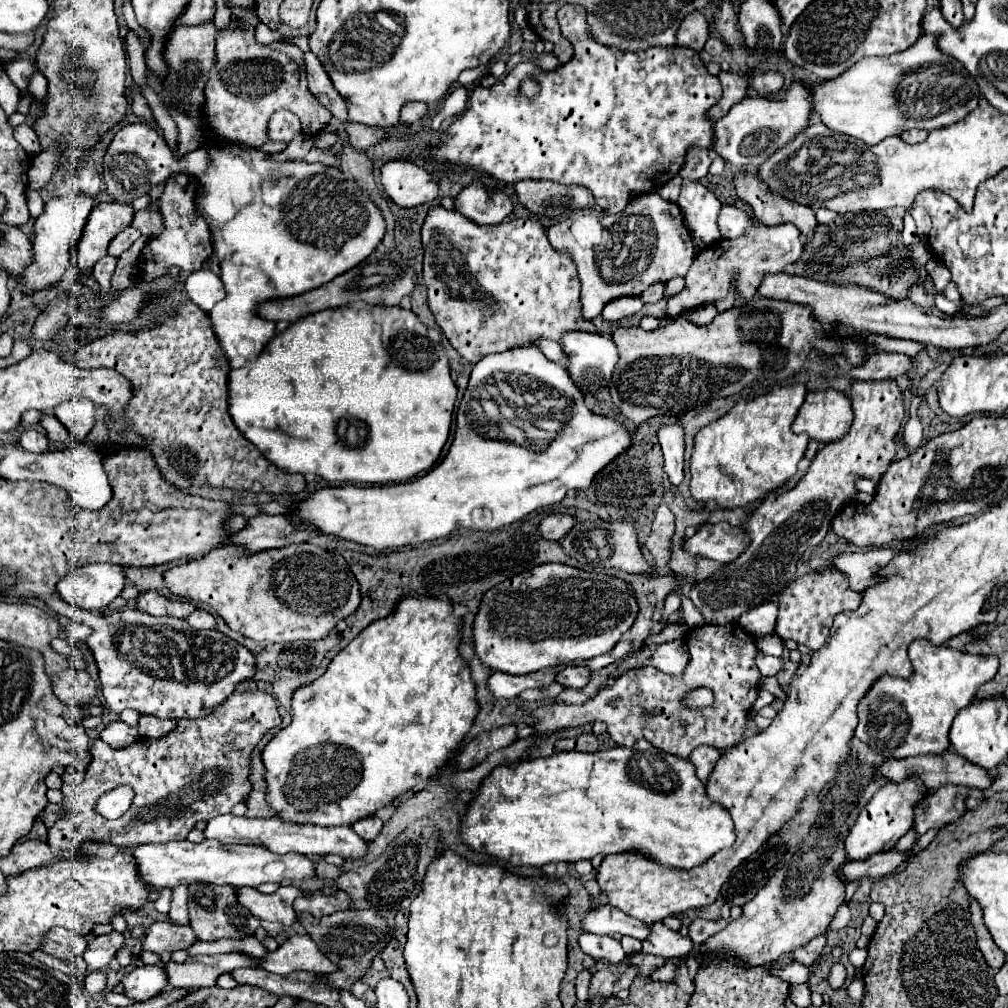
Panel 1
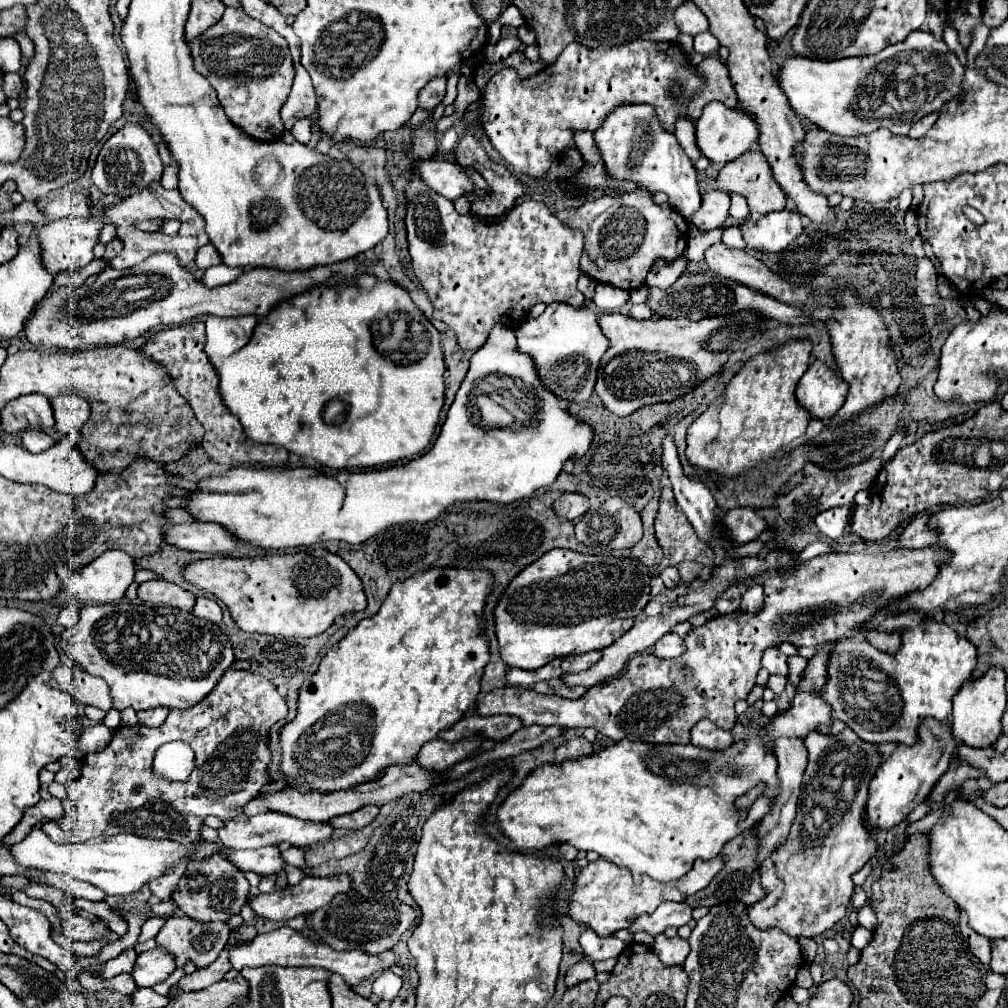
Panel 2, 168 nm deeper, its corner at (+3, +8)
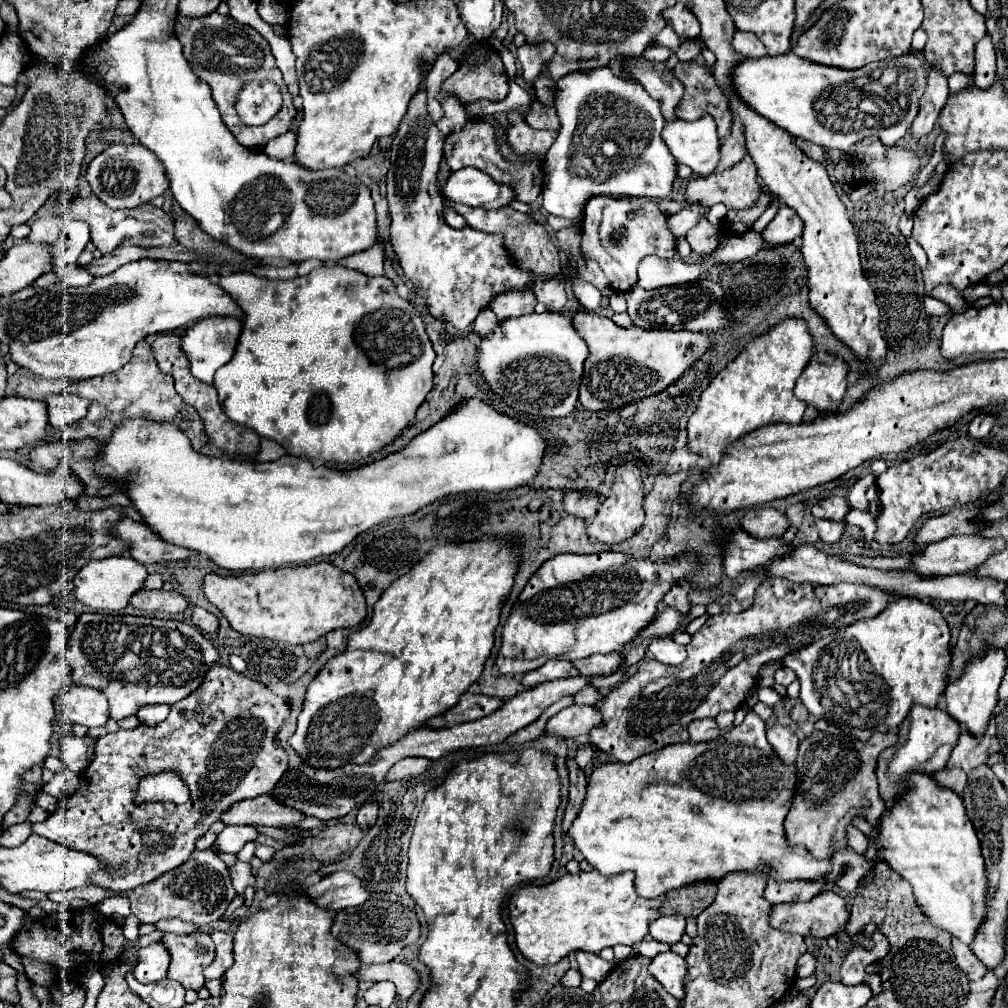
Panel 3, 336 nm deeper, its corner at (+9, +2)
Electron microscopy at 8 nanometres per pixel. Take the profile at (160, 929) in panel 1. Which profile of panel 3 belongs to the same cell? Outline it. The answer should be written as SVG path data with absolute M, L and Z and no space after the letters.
M165 932L161 940L169 954L171 966L167 978L181 982L185 988L199 992L205 984L203 968L215 960L215 948L209 934L195 932L191 936L179 936Z

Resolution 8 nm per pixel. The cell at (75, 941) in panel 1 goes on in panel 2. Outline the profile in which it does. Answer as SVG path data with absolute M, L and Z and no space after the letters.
M75 916L65 922L65 934L71 940L95 940L107 934L107 924L101 920L89 920L83 916Z

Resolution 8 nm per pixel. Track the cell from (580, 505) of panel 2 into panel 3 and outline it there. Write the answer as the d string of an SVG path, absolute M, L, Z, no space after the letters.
M575 490L575 492L565 494L563 504L565 504L565 510L571 514L581 516L581 518L591 518L597 514L601 500L597 494L591 494L587 490Z

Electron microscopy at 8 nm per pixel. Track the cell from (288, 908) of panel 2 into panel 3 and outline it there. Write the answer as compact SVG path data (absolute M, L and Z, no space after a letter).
M333 872L325 876L319 884L309 886L309 896L319 906L331 910L345 910L369 900L369 892L365 890L363 882L351 872Z

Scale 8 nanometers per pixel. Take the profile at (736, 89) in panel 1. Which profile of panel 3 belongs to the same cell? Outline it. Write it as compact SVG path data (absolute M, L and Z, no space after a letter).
M679 62L673 68L673 76L685 86L683 98L675 108L675 116L681 120L699 120L705 114L713 116L719 140L723 140L731 128L729 100L709 68L697 62Z

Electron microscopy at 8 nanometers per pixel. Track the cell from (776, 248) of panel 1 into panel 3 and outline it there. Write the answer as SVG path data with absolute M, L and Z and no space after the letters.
M781 206L777 216L763 230L763 238L765 238L765 242L769 242L773 246L781 246L781 244L789 244L795 238L799 238L801 232L803 232L803 224L801 224L801 218L797 216L797 212L789 206Z

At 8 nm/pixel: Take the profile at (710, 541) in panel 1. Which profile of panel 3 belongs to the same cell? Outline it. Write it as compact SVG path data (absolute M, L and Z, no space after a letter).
M753 508L743 516L743 530L755 538L781 538L791 520L775 508Z

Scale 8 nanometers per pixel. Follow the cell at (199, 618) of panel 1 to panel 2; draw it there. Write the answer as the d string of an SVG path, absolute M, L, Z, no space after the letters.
M197 598L193 614L197 618L205 618L205 620L215 622L215 624L221 622L221 606L215 600L211 600L211 598Z

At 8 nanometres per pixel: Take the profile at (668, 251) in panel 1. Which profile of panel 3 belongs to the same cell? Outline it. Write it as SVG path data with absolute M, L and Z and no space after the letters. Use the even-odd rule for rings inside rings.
M599 195L587 202L585 212L587 224L591 224L591 256L599 262L615 292L627 292L635 286L637 264L645 256L659 256L669 260L675 254L675 238L665 228L665 214L653 200L627 200ZM629 212L635 214L631 220Z

